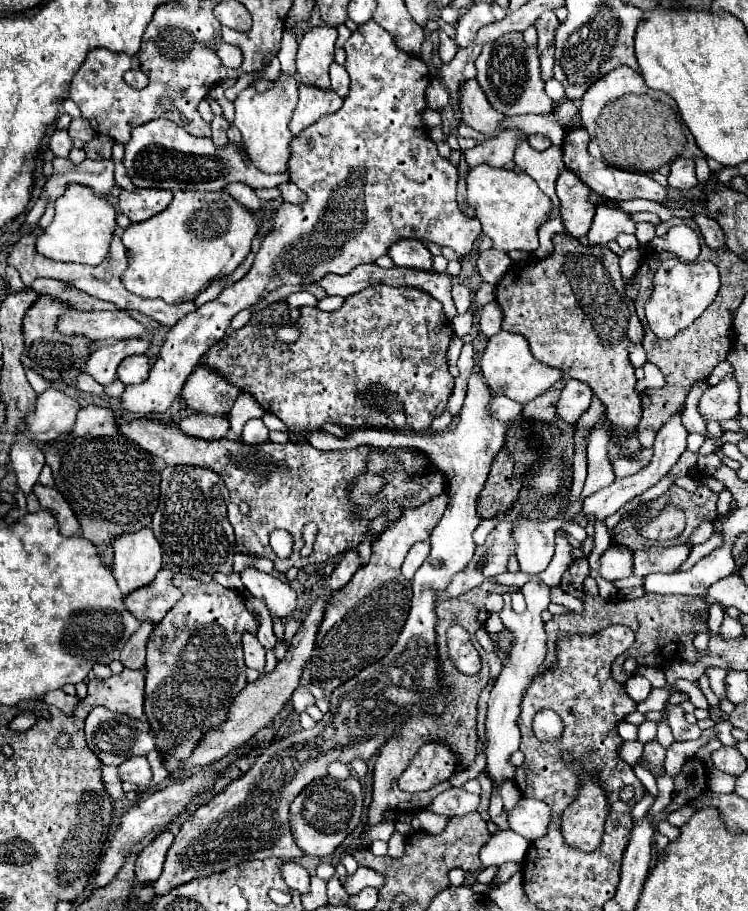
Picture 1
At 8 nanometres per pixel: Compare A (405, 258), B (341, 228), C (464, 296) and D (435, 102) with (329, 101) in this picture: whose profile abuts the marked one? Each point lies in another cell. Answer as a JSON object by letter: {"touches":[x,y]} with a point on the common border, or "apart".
{"A":"apart","B":{"touches":[319,119]},"C":"apart","D":"apart"}

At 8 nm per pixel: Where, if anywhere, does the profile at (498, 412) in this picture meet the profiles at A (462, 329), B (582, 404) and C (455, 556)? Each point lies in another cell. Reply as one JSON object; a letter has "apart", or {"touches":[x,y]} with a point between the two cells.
{"A":"apart","B":"apart","C":{"touches":[493,417]}}

